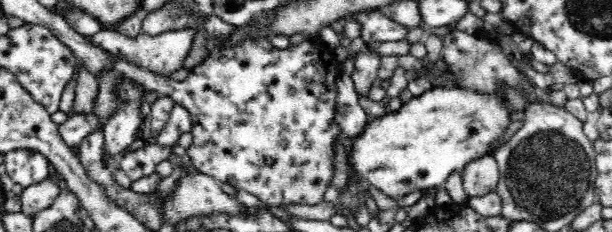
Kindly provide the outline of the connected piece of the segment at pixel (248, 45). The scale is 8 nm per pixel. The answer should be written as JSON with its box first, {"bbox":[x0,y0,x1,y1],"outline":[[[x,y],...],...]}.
{"bbox":[110,38,342,209],"outline":[[[246,38],[238,42],[231,48],[222,48],[217,52],[209,55],[200,65],[189,70],[189,76],[183,81],[175,81],[160,73],[150,72],[146,68],[136,66],[119,54],[110,53],[110,61],[114,63],[116,71],[124,76],[130,76],[133,80],[140,82],[146,90],[155,91],[160,97],[168,96],[174,100],[174,103],[180,104],[190,112],[191,115],[191,133],[193,135],[193,142],[187,149],[187,154],[192,160],[192,164],[197,171],[206,175],[210,175],[222,181],[222,183],[229,183],[236,187],[236,189],[244,189],[252,195],[256,195],[260,201],[268,205],[269,209],[274,207],[282,207],[284,204],[302,204],[302,205],[316,205],[324,201],[326,191],[330,187],[332,177],[334,175],[334,142],[336,140],[342,142],[342,135],[339,127],[334,121],[336,100],[337,100],[337,79],[342,74],[342,66],[333,54],[334,49],[330,49],[324,45],[320,38],[317,41],[312,41],[306,38],[298,45],[290,45],[286,49],[277,49],[270,44],[268,38]]]}

